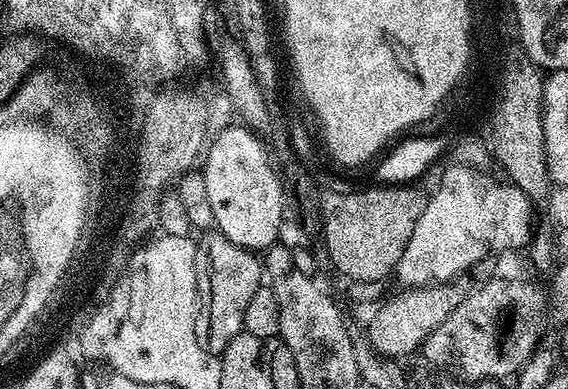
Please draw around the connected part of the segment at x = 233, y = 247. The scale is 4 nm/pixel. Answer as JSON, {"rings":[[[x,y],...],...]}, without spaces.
{"rings":[[[216,234],[216,239],[208,247],[205,247],[205,259],[211,262],[211,295],[209,291],[209,315],[218,321],[219,332],[216,339],[206,336],[205,342],[208,351],[212,353],[226,352],[232,339],[236,339],[243,331],[245,311],[249,309],[250,302],[255,294],[264,286],[263,271],[265,275],[265,263],[256,252],[248,247],[234,243],[227,239],[226,235]]]}

